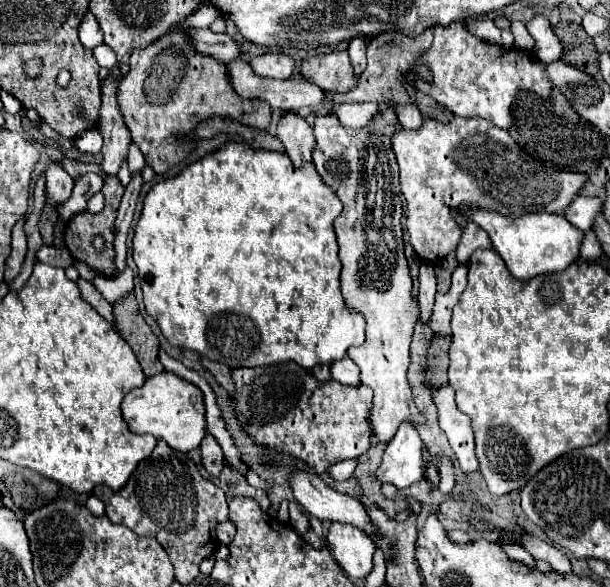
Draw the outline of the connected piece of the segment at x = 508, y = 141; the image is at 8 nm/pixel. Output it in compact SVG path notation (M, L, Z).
M453 117L449 123L427 119L419 131L407 131L403 127L393 135L393 151L401 169L401 193L407 199L407 231L415 253L429 263L443 259L461 239L461 227L457 223L457 209L477 203L483 209L499 211L501 215L529 215L529 213L563 213L565 207L577 197L585 183L583 173L557 171L541 165L533 157L521 151L505 129L493 127L485 119Z

